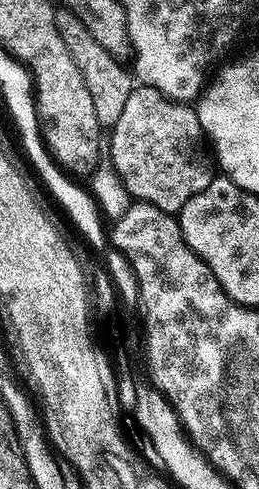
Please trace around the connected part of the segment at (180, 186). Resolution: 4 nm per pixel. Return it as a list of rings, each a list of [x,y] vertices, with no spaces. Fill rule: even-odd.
[[[135,86],[120,113],[120,121],[116,121],[116,125],[109,128],[108,147],[109,143],[108,154],[114,171],[126,192],[130,194],[131,200],[150,203],[162,211],[181,211],[187,201],[196,197],[200,189],[208,189],[210,182],[216,178],[216,167],[204,142],[204,132],[198,120],[197,110],[184,103],[175,103],[151,87]]]

